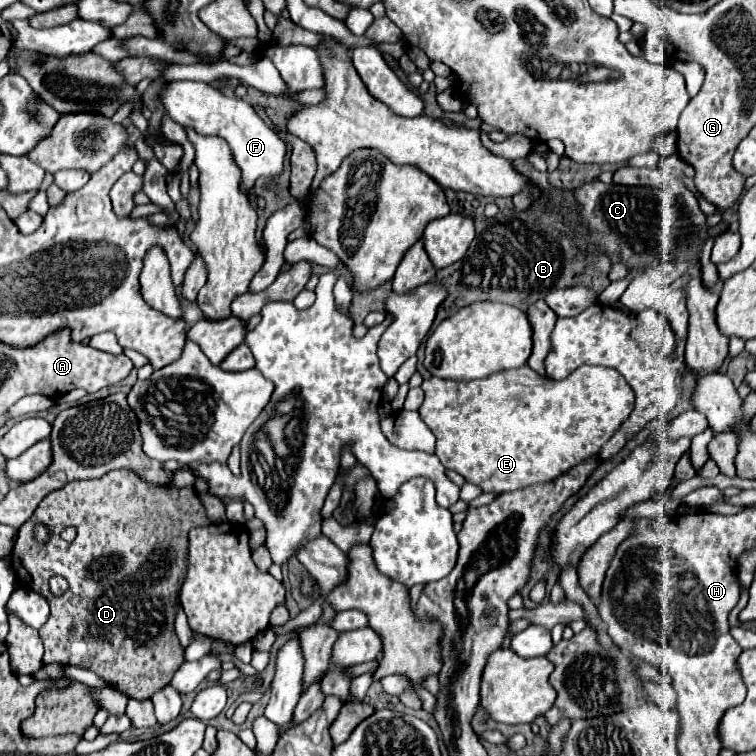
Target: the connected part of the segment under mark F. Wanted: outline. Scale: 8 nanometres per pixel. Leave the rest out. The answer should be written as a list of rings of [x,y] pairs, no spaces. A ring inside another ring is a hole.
[[[167,81],[159,97],[169,117],[179,125],[195,127],[203,135],[223,137],[229,143],[235,161],[239,161],[237,165],[245,175],[243,181],[247,189],[255,183],[257,177],[277,179],[283,173],[283,161],[287,155],[285,143],[263,123],[263,119],[259,119],[255,109],[243,99],[235,95],[227,97],[201,81]]]

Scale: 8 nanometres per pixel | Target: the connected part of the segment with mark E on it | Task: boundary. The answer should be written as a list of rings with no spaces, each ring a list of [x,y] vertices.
[[[529,365],[509,369],[509,371],[497,371],[497,375],[489,375],[489,379],[473,379],[473,383],[457,383],[457,381],[445,381],[445,379],[431,377],[431,379],[423,381],[423,391],[425,391],[425,401],[419,407],[419,415],[421,415],[421,421],[431,429],[431,433],[437,439],[435,455],[441,459],[445,469],[457,471],[469,483],[479,485],[483,489],[483,493],[489,493],[489,491],[507,493],[507,491],[519,491],[519,489],[531,487],[535,483],[549,483],[549,479],[557,479],[557,475],[563,475],[565,471],[569,471],[569,467],[575,467],[577,463],[583,463],[585,459],[591,459],[593,455],[599,455],[601,447],[621,429],[621,423],[625,423],[625,419],[631,415],[633,405],[635,405],[633,389],[629,387],[629,383],[625,383],[621,373],[617,373],[613,369],[607,369],[607,367],[593,367],[593,365],[579,367],[577,371],[573,371],[571,375],[567,375],[561,381],[547,379],[547,377],[535,373]]]

